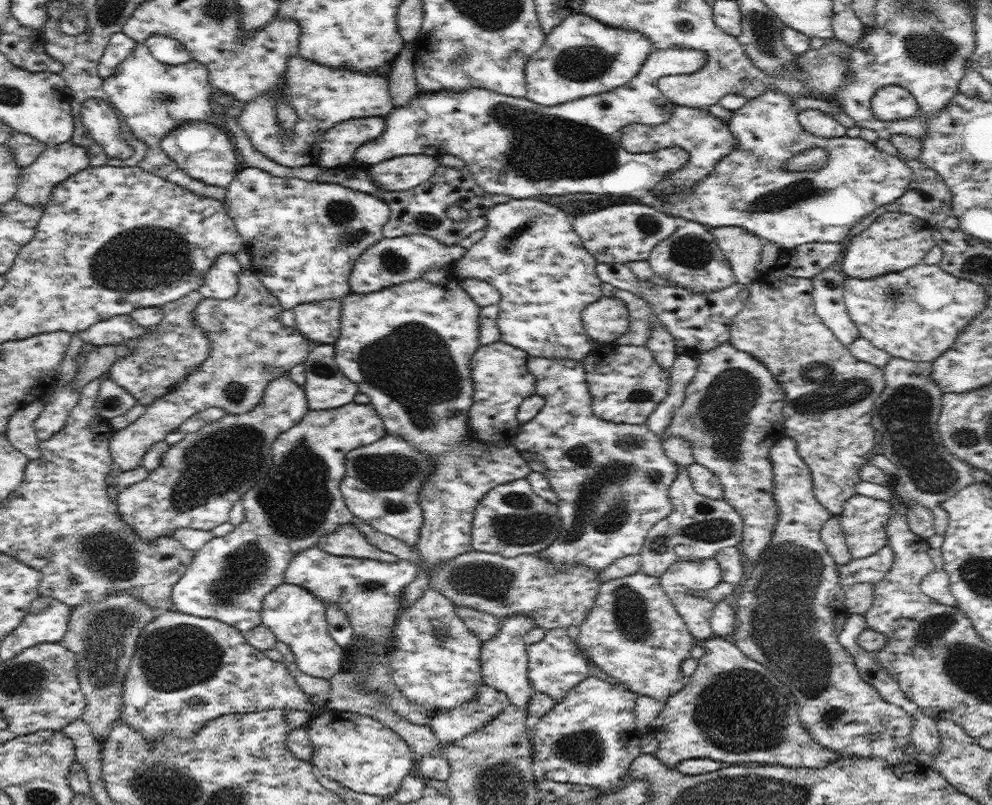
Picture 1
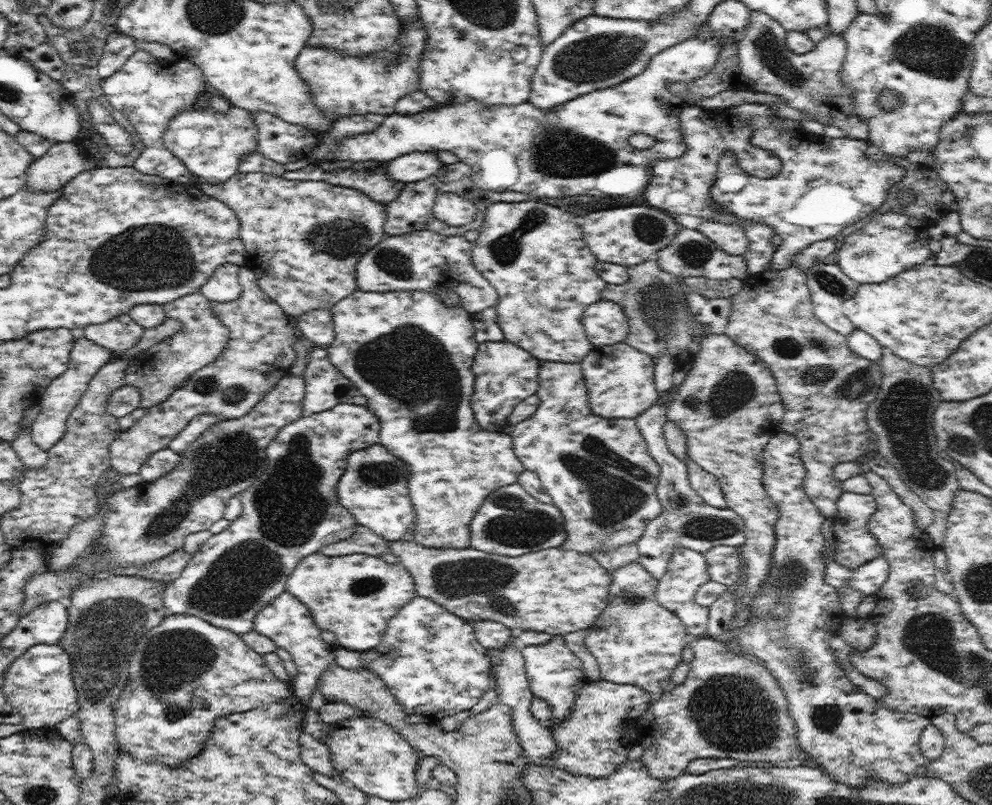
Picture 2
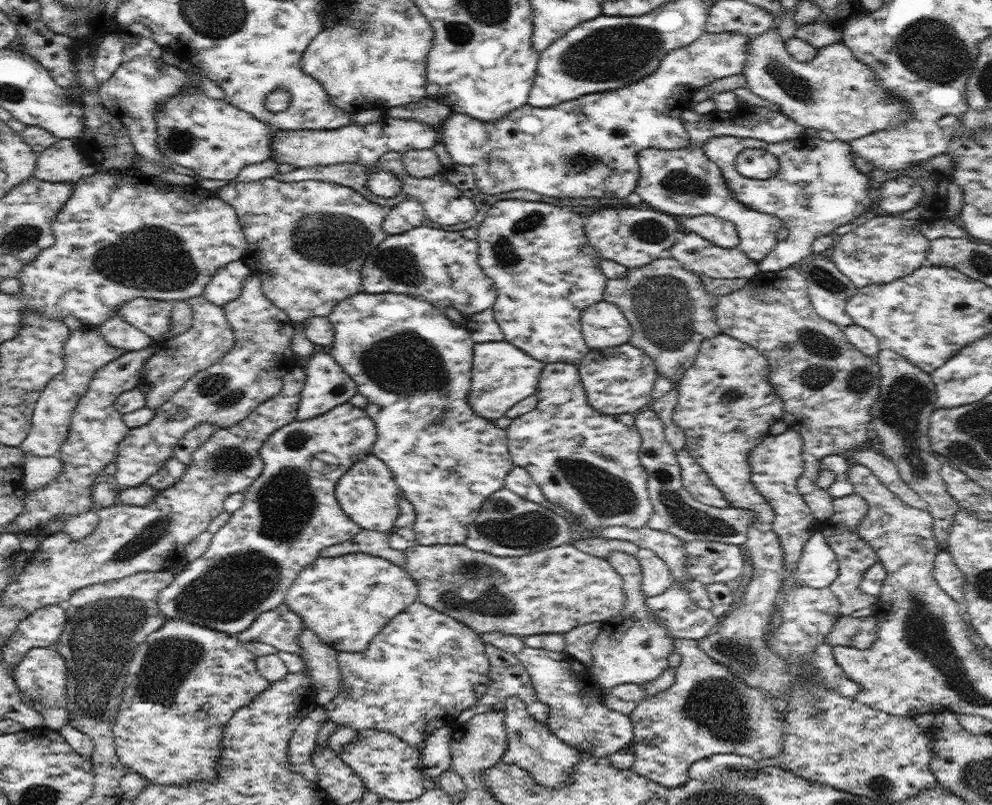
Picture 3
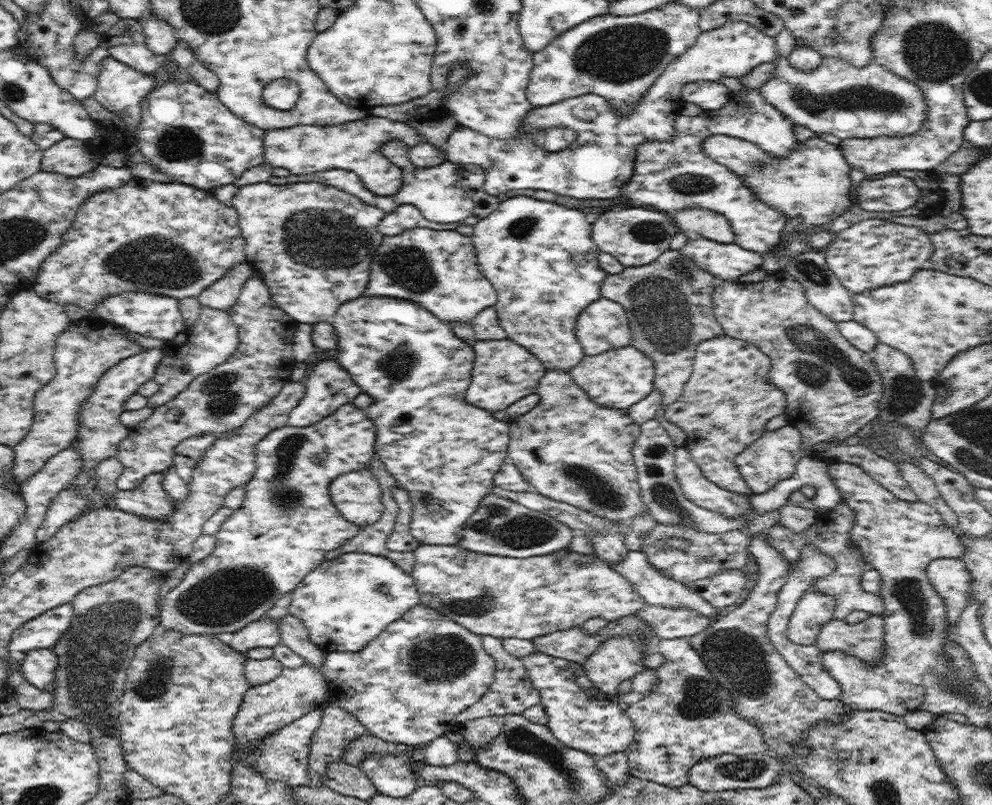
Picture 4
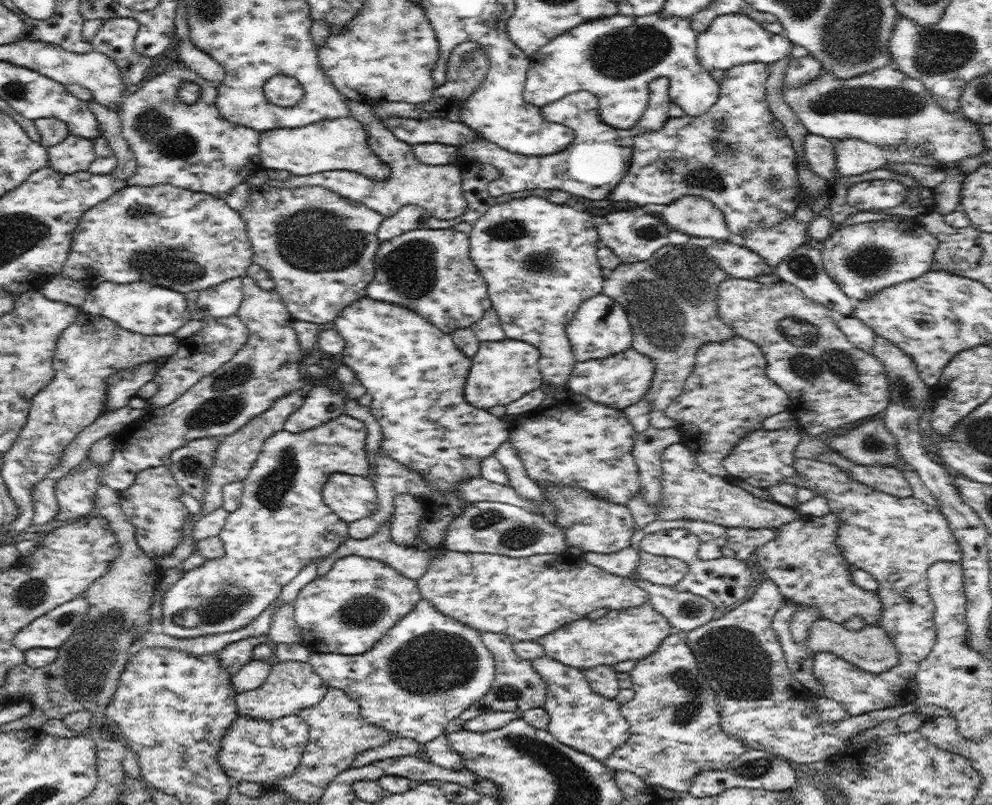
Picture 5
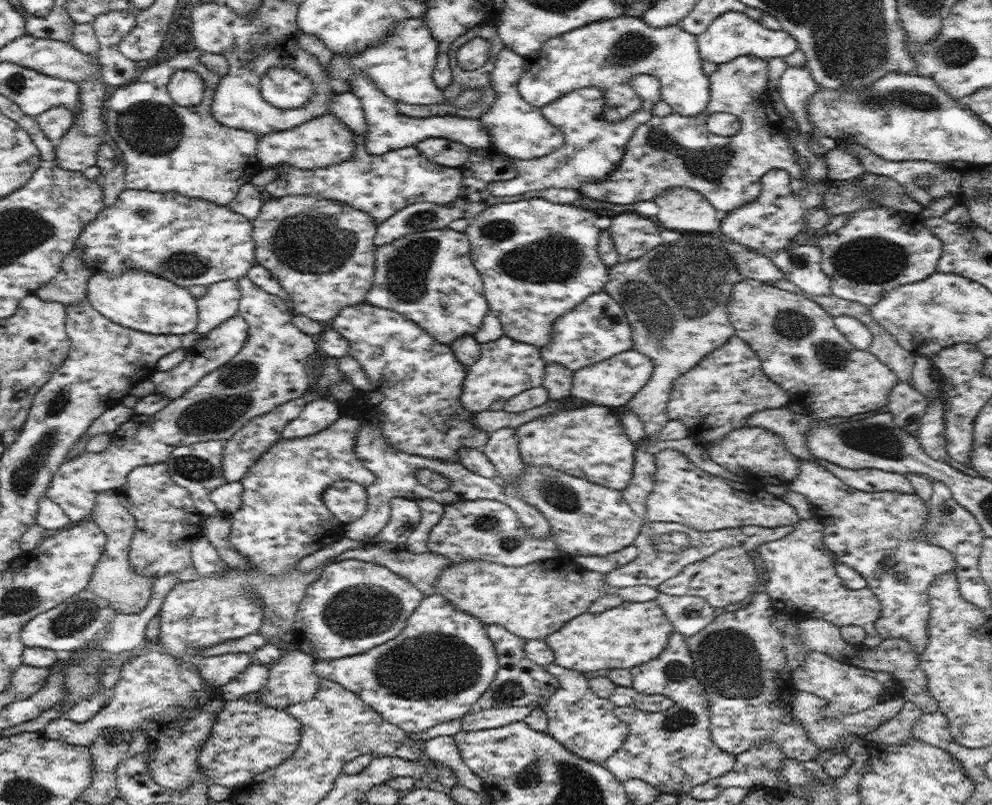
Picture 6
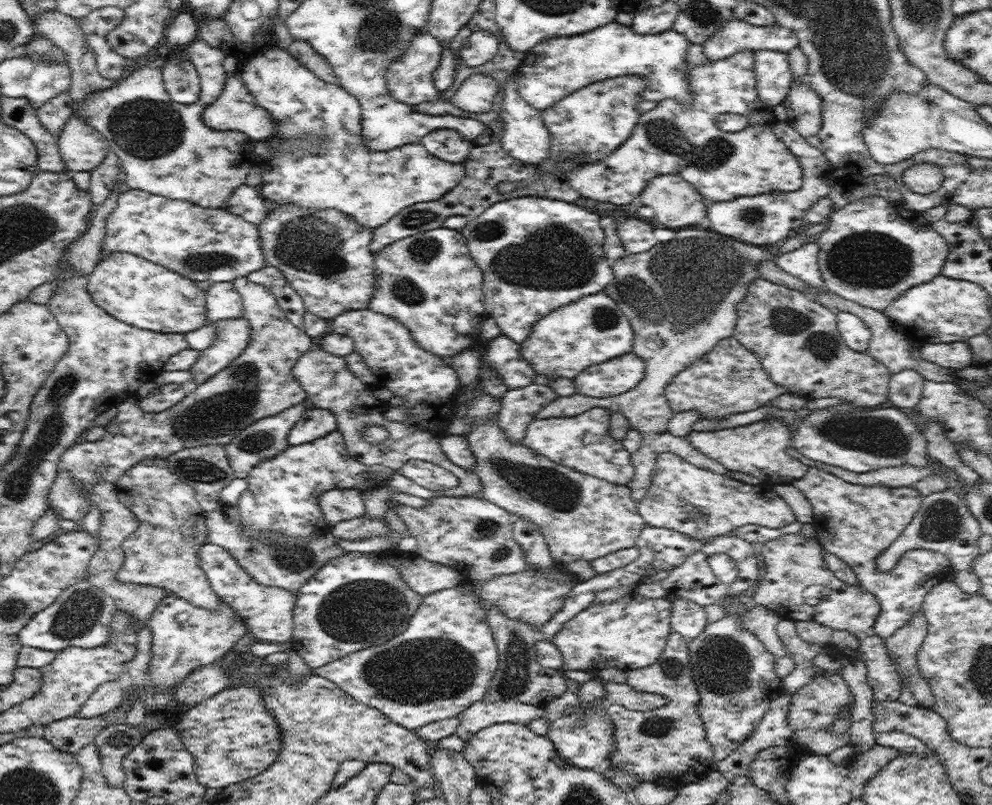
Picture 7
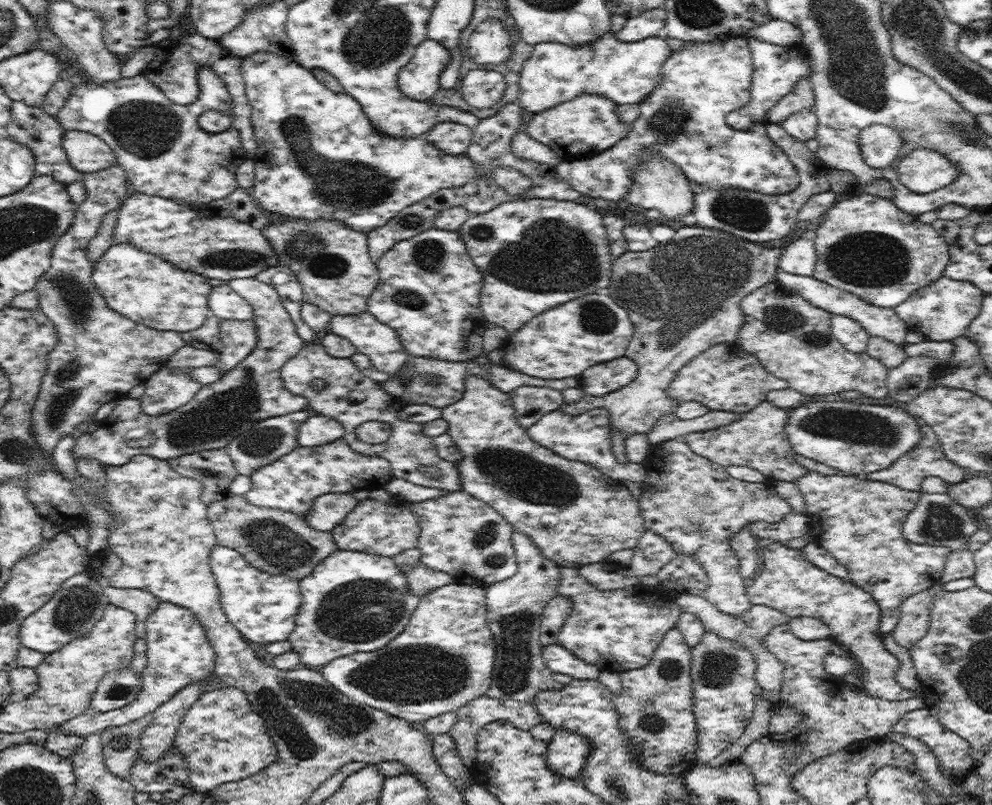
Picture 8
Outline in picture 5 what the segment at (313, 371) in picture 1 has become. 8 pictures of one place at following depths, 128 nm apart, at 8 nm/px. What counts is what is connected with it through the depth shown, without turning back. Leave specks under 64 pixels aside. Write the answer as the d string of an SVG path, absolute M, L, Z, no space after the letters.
M340 364L333 374L340 381L340 390L332 390L327 383L312 386L304 404L286 420L284 430L293 433L312 430L343 414L348 397L356 399L367 393L348 365Z

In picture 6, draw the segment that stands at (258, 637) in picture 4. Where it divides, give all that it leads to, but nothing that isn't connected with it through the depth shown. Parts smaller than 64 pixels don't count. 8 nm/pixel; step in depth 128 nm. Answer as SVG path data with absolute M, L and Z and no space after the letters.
M229 653L222 654L221 656L210 656L210 657L202 657L196 656L191 662L198 668L198 672L200 672L200 676L202 676L202 680L208 684L208 686L212 686L212 688L216 688L216 686L222 686L228 684L232 678L236 675L240 674L240 672L246 670L248 666L252 664L251 658L253 656L245 653Z

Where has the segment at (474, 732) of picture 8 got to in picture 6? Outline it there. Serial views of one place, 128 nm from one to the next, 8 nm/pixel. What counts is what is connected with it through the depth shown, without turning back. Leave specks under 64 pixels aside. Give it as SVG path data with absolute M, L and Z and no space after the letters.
M509 706L504 708L488 708L484 710L468 711L462 718L462 731L486 731L491 728L524 721L527 716L532 714L533 708L523 706Z

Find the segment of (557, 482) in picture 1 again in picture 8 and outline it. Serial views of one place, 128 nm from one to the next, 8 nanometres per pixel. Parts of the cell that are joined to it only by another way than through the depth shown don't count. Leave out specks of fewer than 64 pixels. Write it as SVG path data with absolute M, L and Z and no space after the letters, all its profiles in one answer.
M594 408L579 415L568 415L562 409L544 414L536 424L527 428L530 437L538 444L552 449L554 453L566 459L580 460L594 465L600 472L613 478L615 483L626 481L641 483L646 479L647 470L644 463L620 463L612 452L610 412L604 408Z

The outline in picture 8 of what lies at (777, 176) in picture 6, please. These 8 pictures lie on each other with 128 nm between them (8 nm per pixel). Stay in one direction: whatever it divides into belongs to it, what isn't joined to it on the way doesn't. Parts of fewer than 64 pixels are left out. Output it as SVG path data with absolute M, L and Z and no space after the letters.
M767 122L763 128L768 131L770 140L780 146L787 158L790 158L790 162L794 164L799 184L790 192L781 195L767 195L742 187L712 188L690 180L689 184L695 192L692 216L696 217L698 226L728 231L753 243L778 240L784 238L793 229L794 224L798 221L798 211L810 196L830 190L827 180L828 166L818 158L817 153L808 149L806 142L792 138L780 123Z

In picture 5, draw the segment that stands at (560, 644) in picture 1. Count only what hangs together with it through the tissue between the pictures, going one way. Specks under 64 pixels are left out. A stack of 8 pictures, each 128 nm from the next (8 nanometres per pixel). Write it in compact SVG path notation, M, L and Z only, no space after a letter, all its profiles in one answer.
M547 655L531 662L544 683L548 684L543 706L549 716L546 729L556 740L596 760L605 761L630 738L632 730L628 720L622 716L621 704L594 692L583 670L561 664Z

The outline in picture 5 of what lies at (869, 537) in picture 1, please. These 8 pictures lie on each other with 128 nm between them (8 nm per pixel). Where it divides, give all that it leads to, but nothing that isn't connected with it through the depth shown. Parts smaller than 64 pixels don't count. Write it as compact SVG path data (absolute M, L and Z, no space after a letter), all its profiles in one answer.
M832 513L826 516L800 516L799 519L779 527L776 538L764 543L755 551L760 566L766 572L766 578L776 584L783 599L796 602L797 606L814 606L822 612L822 618L832 620L838 624L850 620L853 616L860 616L866 625L876 626L882 618L882 602L875 592L864 590L852 582L850 565L848 565L840 550L836 547L835 539L839 519Z

